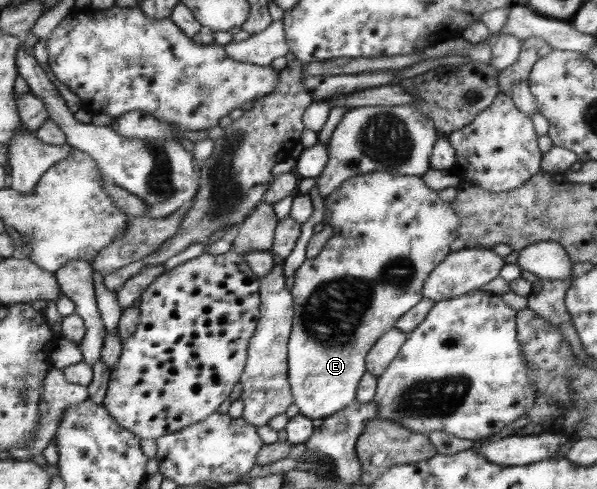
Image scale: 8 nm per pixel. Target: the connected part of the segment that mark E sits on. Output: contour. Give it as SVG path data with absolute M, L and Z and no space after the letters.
M381 171L366 172L346 178L322 199L324 212L326 212L326 224L329 224L329 228L331 228L331 236L329 236L321 251L315 257L301 262L301 265L293 274L293 285L290 293L294 297L294 316L286 350L287 380L293 403L297 406L299 415L306 416L315 423L326 416L333 415L334 412L341 411L342 408L355 401L359 379L367 373L365 363L367 351L374 346L383 334L394 327L399 316L405 314L407 310L413 308L422 299L422 286L425 283L425 278L429 278L434 268L449 255L447 246L455 240L455 234L458 234L458 227L460 226L460 216L454 211L451 204L440 198L436 190L428 187L420 176Z

